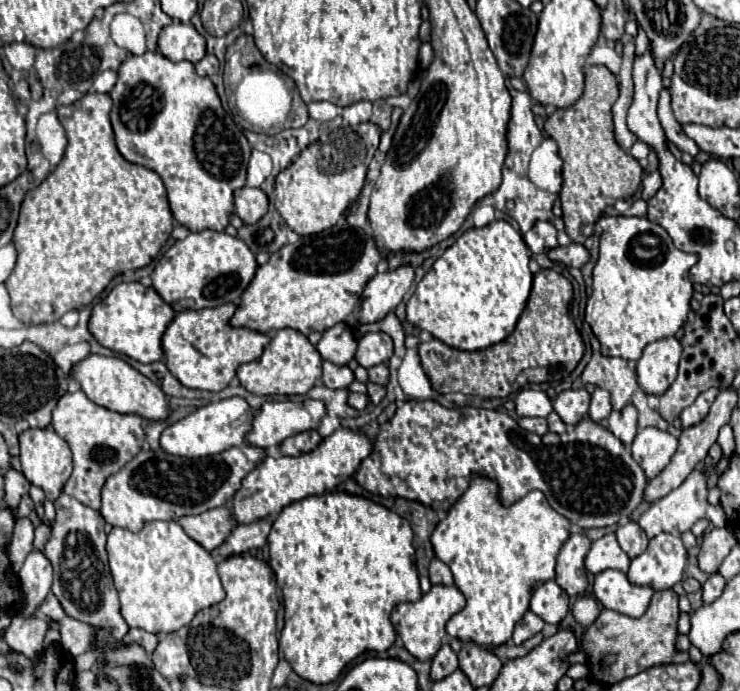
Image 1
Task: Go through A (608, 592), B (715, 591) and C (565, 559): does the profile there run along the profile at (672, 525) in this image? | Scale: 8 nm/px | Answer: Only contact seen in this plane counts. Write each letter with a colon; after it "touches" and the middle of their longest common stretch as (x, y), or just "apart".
A: apart
B: apart
C: apart

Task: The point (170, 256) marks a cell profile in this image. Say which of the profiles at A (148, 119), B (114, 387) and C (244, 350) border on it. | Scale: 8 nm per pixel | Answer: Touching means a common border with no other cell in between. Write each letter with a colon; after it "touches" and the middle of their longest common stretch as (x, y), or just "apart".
A: touches (207, 229)
B: apart
C: touches (205, 307)

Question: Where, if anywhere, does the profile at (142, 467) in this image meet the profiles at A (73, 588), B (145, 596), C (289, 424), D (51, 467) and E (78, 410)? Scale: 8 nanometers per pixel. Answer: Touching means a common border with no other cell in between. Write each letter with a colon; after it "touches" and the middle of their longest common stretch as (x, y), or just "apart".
A: touches (101, 516)
B: touches (144, 524)
C: touches (256, 445)
D: apart
E: touches (113, 473)

